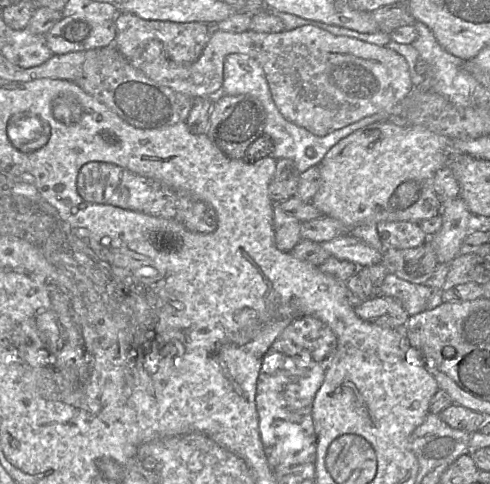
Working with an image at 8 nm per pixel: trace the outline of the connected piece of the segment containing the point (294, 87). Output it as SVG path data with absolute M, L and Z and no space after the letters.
M304 25L279 33L262 33L251 30L230 33L213 27L202 54L194 63L180 65L170 61L165 56L162 43L158 40L151 40L138 59L127 60L158 84L196 98L208 97L222 87L224 60L233 53L249 56L261 65L273 100L286 120L320 137L364 117L393 108L413 89L409 67L402 55L387 46L378 46L344 35L334 35L315 25Z

